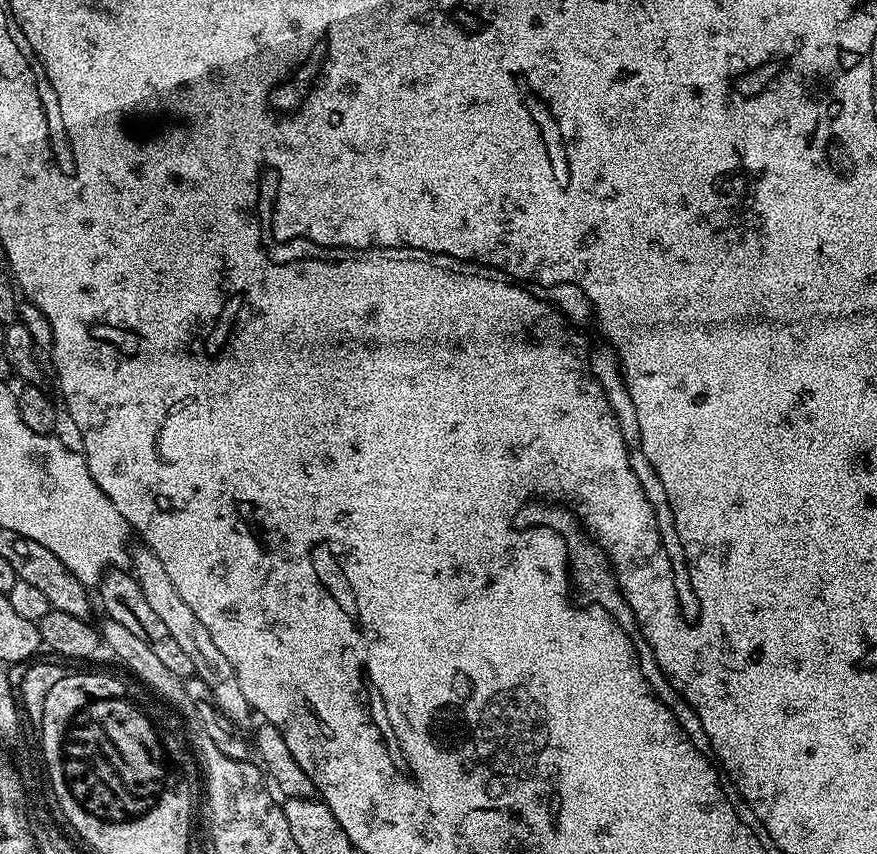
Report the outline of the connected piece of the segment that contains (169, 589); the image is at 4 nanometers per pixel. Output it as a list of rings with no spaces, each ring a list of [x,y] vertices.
[[[143,546],[133,547],[130,552],[130,571],[138,586],[142,586],[142,594],[154,609],[155,616],[169,628],[174,642],[178,642],[178,647],[186,653],[186,658],[190,658],[195,676],[206,682],[206,686],[210,686],[210,694],[223,713],[224,719],[236,726],[250,723],[254,719],[254,713],[246,702],[246,694],[242,694],[242,686],[238,686],[238,674],[234,674],[234,666],[230,666],[230,661],[222,655],[222,650],[214,646],[206,626],[198,622],[194,610],[186,606],[182,594],[174,590],[174,582],[170,582],[162,562],[158,562],[158,554]]]

